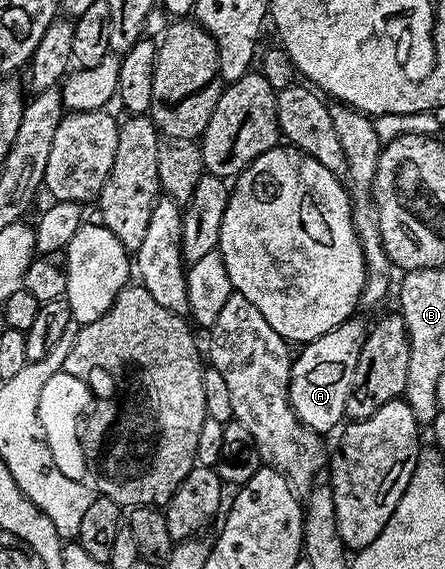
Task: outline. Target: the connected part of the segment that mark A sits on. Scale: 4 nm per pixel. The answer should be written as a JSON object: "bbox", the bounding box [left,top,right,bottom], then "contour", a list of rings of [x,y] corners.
{"bbox":[288,318,366,434],"contour":[[[353,318],[322,334],[322,338],[308,341],[299,349],[300,353],[295,353],[290,370],[288,397],[294,414],[307,428],[328,434],[336,423],[339,425],[345,419],[346,394],[354,378],[354,366],[358,366],[358,354],[364,345],[365,335],[366,324],[359,318]]]}

